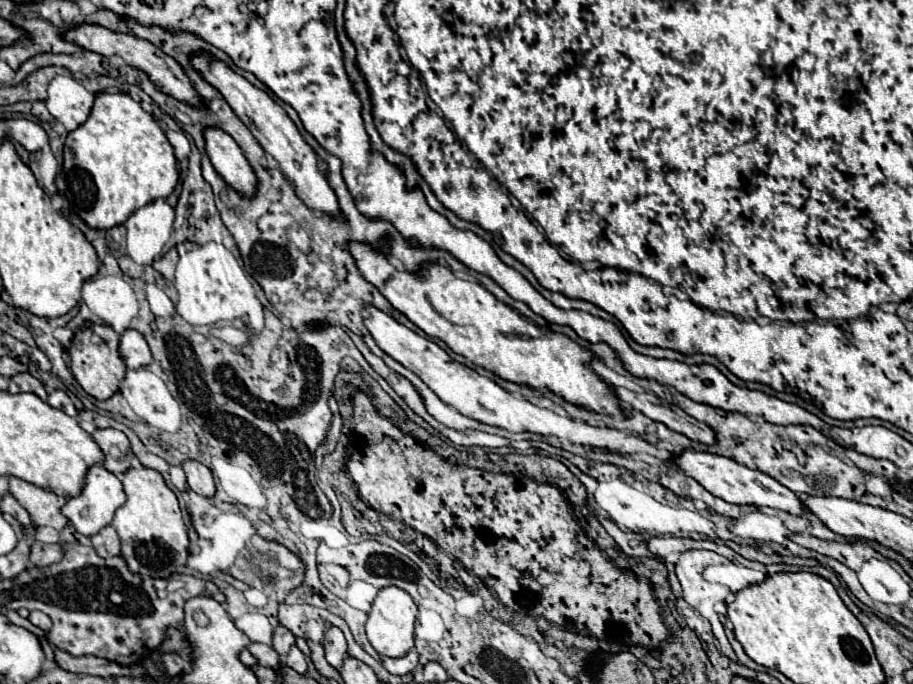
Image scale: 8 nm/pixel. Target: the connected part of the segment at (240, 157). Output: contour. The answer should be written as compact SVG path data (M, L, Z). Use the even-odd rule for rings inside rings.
M206 126L202 132L206 140L206 152L216 172L228 182L228 186L252 196L256 190L256 176L234 138L218 126Z

